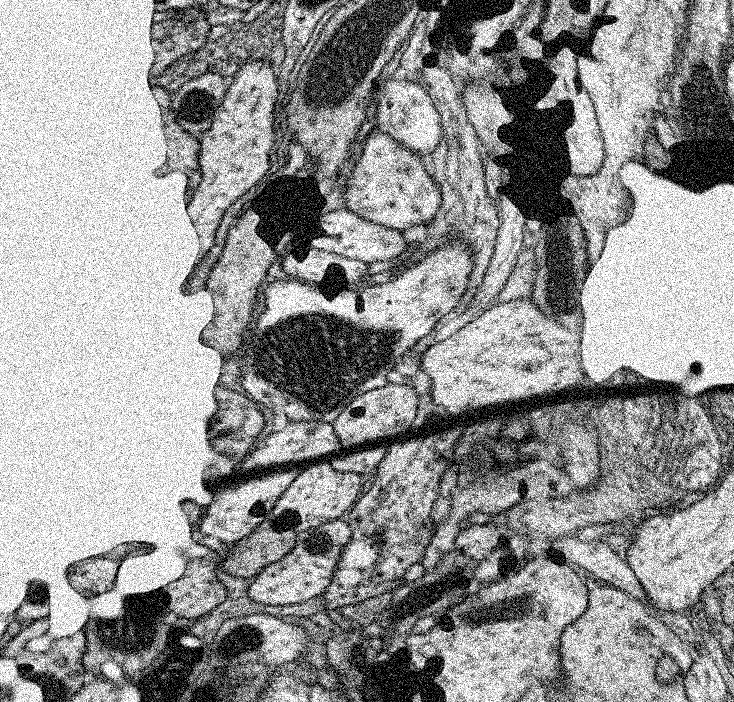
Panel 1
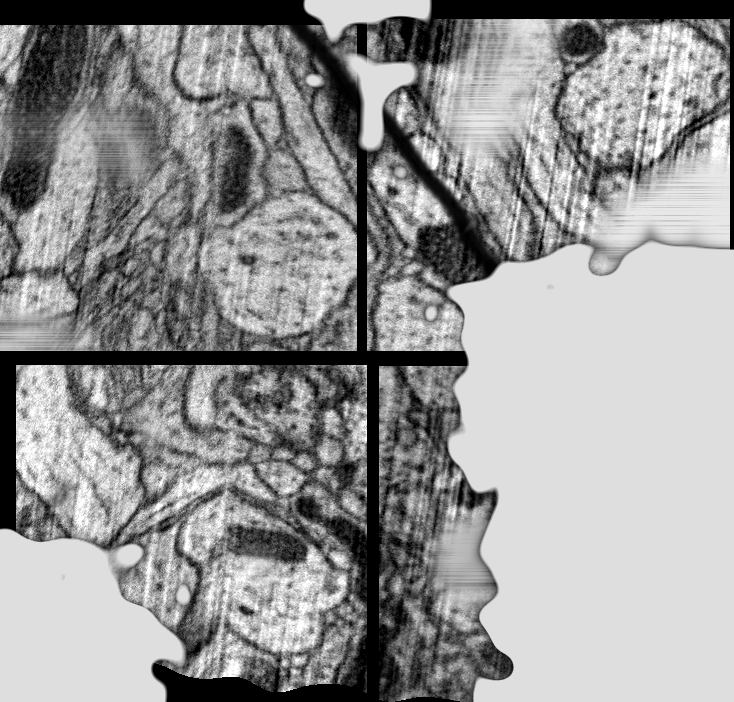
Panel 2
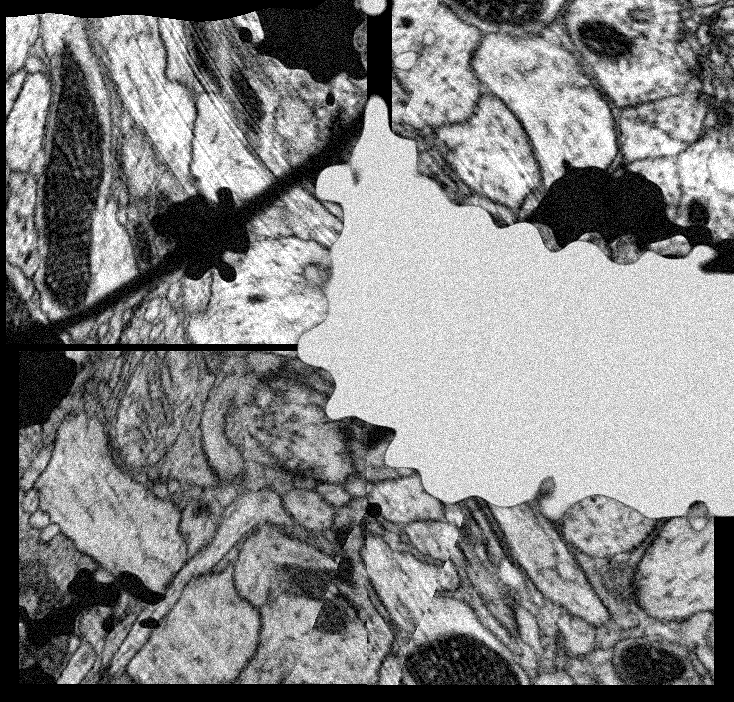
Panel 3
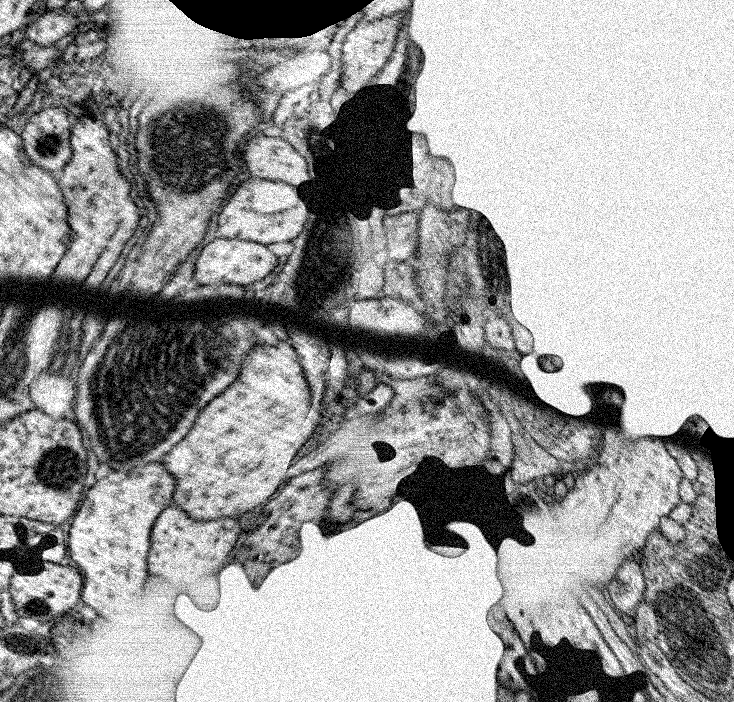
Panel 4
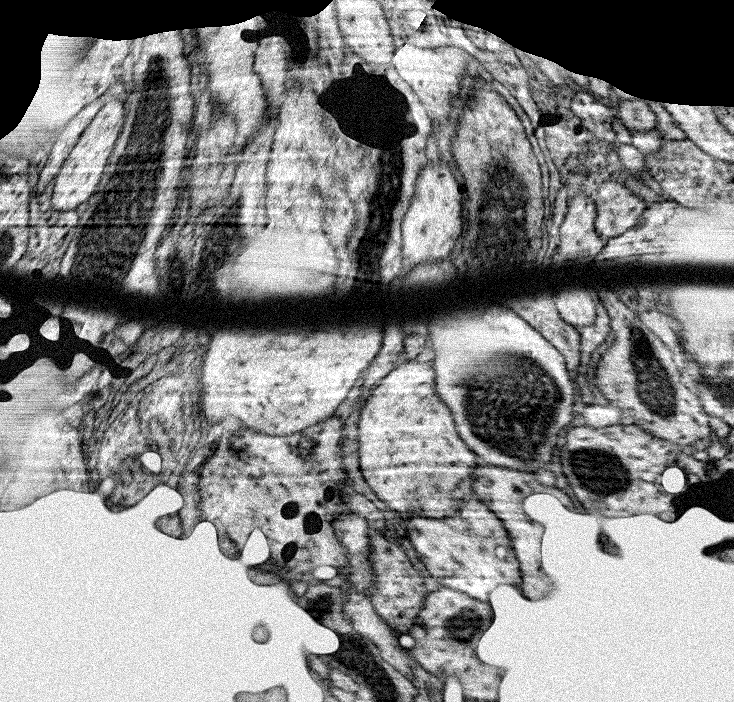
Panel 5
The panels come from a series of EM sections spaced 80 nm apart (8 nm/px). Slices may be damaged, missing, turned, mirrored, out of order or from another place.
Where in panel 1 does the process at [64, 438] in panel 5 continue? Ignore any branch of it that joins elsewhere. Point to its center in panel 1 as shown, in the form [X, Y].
[686, 551]

